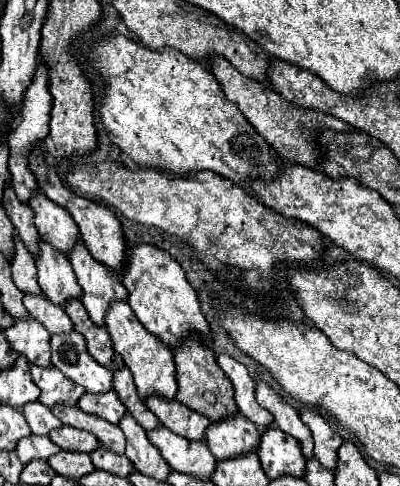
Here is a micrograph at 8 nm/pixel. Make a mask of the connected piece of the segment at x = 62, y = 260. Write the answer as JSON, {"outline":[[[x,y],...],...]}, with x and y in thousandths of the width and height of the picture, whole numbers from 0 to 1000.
{"outline":[[[103,496],[98,508],[103,508],[103,525],[93,529],[93,553],[98,553],[98,586],[108,595],[108,607],[148,632],[163,632],[173,615],[198,615],[208,607],[208,595],[188,574],[168,525],[138,516],[113,496]]]}

